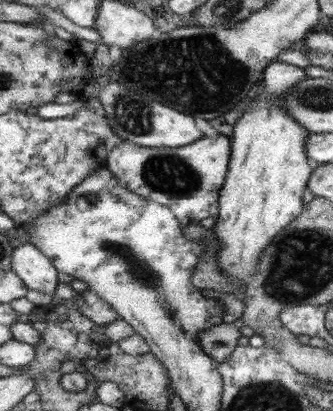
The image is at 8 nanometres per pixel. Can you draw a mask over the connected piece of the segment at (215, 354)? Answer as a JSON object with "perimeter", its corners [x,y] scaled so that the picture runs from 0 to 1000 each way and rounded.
{"perimeter":[[[727,779],[709,786],[667,786],[625,803],[601,808],[601,839],[649,883],[661,886],[679,878],[697,859],[715,847],[721,818],[727,818]]]}

